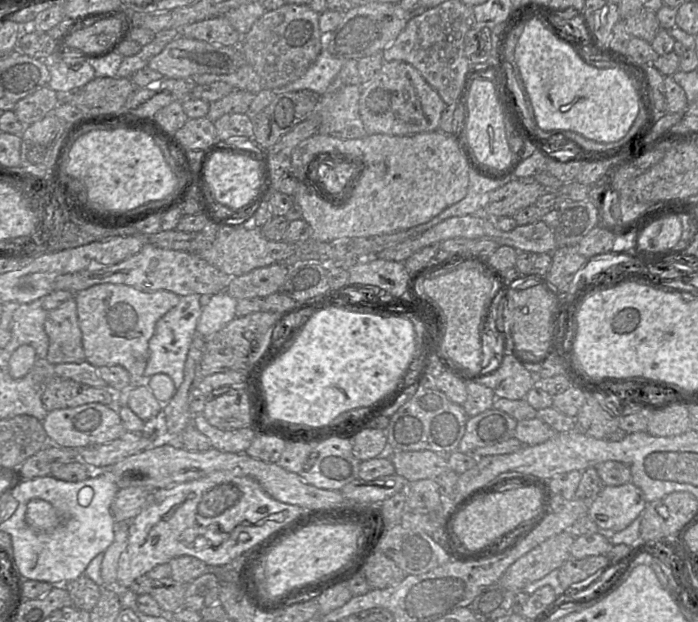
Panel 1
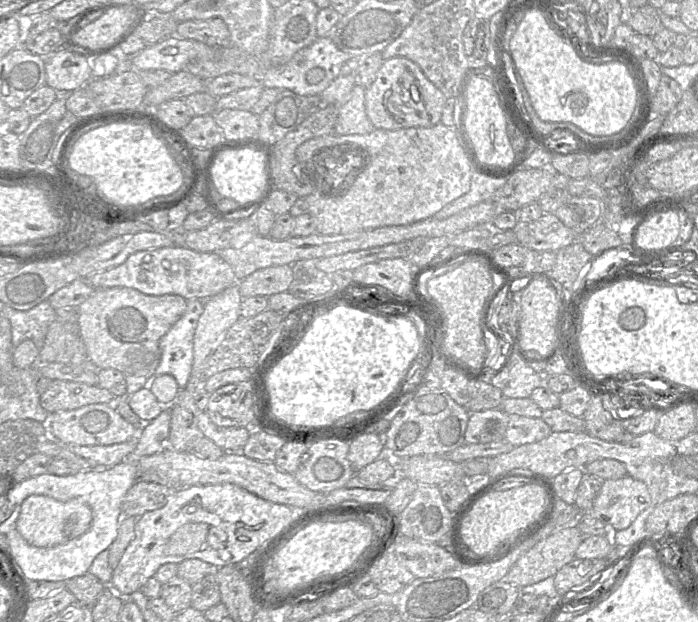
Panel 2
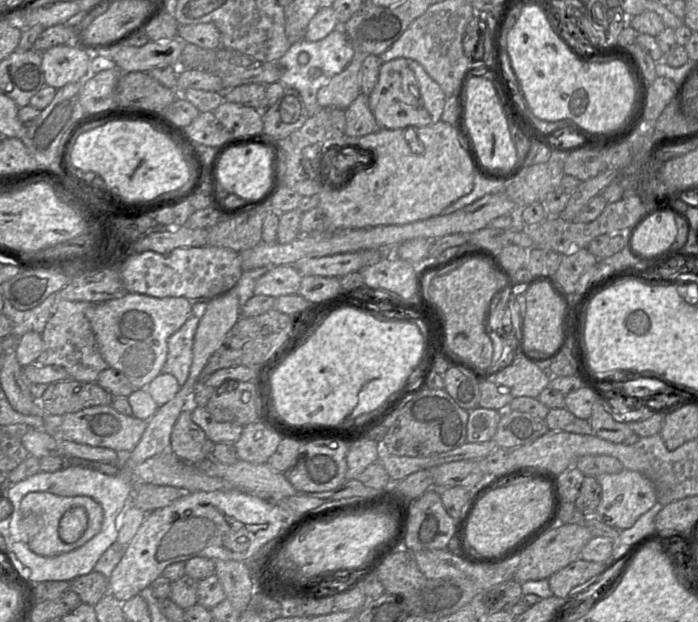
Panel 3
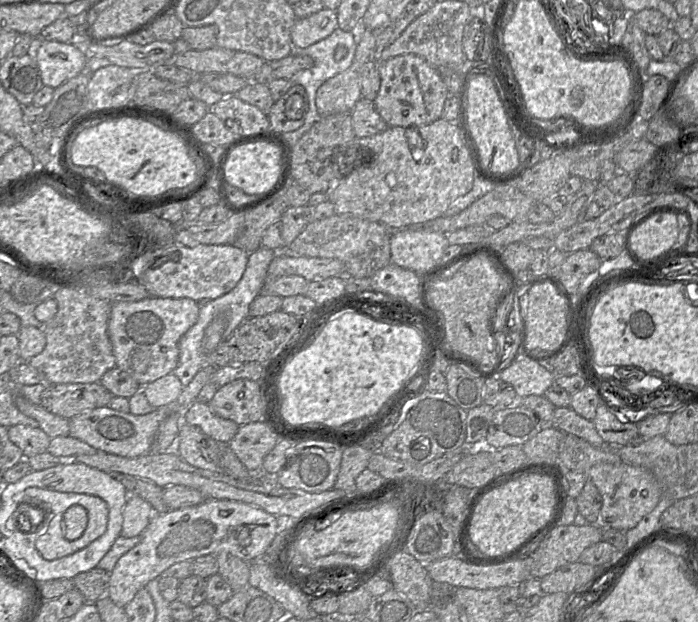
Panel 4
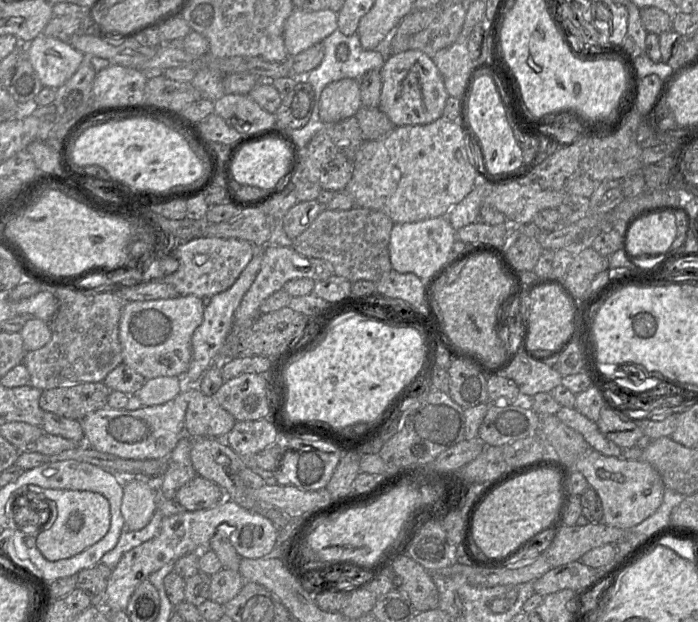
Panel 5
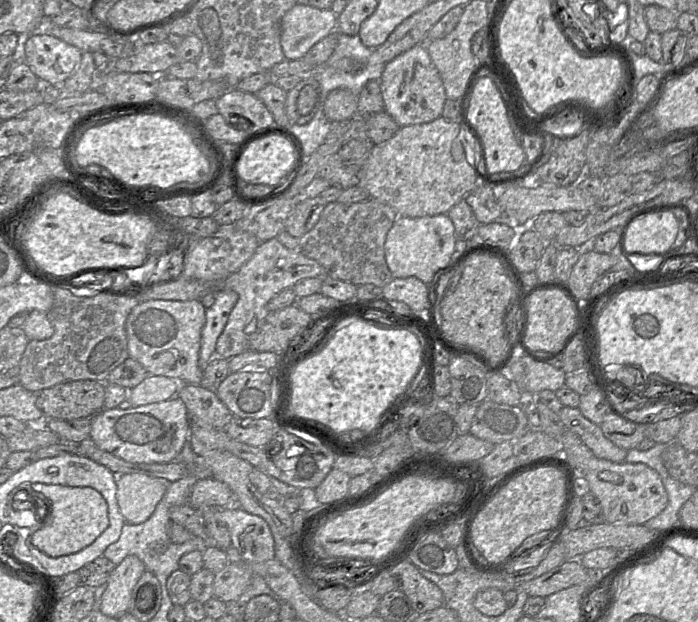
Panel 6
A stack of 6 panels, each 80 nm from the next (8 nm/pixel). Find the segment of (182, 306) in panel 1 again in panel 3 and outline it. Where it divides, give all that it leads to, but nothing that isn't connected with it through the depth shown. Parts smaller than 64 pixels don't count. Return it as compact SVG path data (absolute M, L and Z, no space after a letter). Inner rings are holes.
M206 302L192 304L190 317L183 326L172 334L167 341L167 359L161 373L173 375L180 387L188 379L193 361L193 341L198 323L206 311Z

